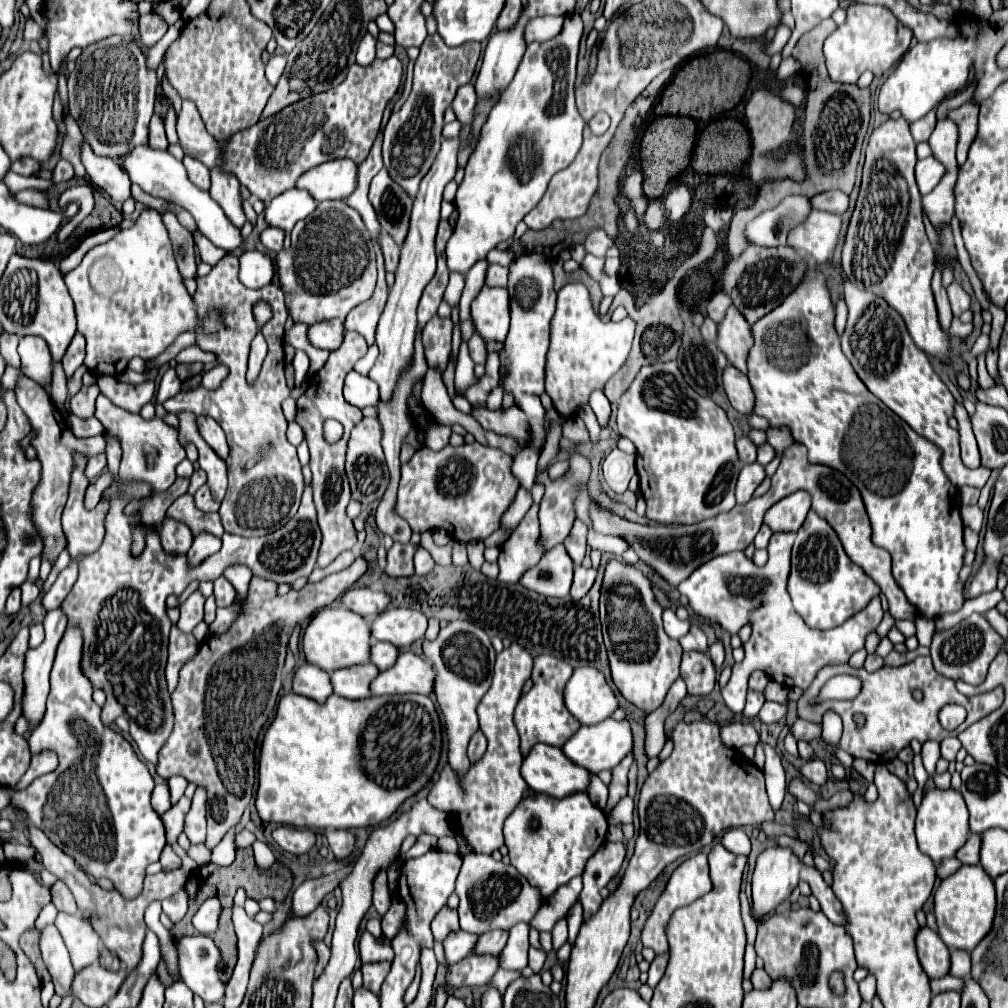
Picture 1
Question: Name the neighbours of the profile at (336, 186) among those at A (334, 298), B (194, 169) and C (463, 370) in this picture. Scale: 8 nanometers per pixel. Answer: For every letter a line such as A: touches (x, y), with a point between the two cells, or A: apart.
A: touches (332, 199)
B: apart
C: apart

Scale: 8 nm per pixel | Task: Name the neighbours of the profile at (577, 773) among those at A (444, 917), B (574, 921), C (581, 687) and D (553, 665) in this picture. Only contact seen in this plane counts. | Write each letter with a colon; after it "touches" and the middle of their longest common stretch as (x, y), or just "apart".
A: apart
B: apart
C: apart
D: touches (543, 743)

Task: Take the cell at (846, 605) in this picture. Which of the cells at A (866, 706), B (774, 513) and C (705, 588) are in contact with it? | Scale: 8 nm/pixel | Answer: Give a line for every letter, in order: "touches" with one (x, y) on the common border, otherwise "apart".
A: apart
B: touches (804, 522)
C: touches (796, 610)

